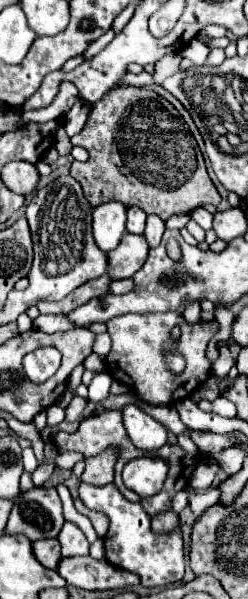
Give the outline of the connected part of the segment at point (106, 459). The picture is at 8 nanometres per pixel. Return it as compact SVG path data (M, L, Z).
M107 450L105 454L85 458L85 472L81 476L81 482L93 484L93 486L103 486L113 482L113 464L115 464L115 454Z

